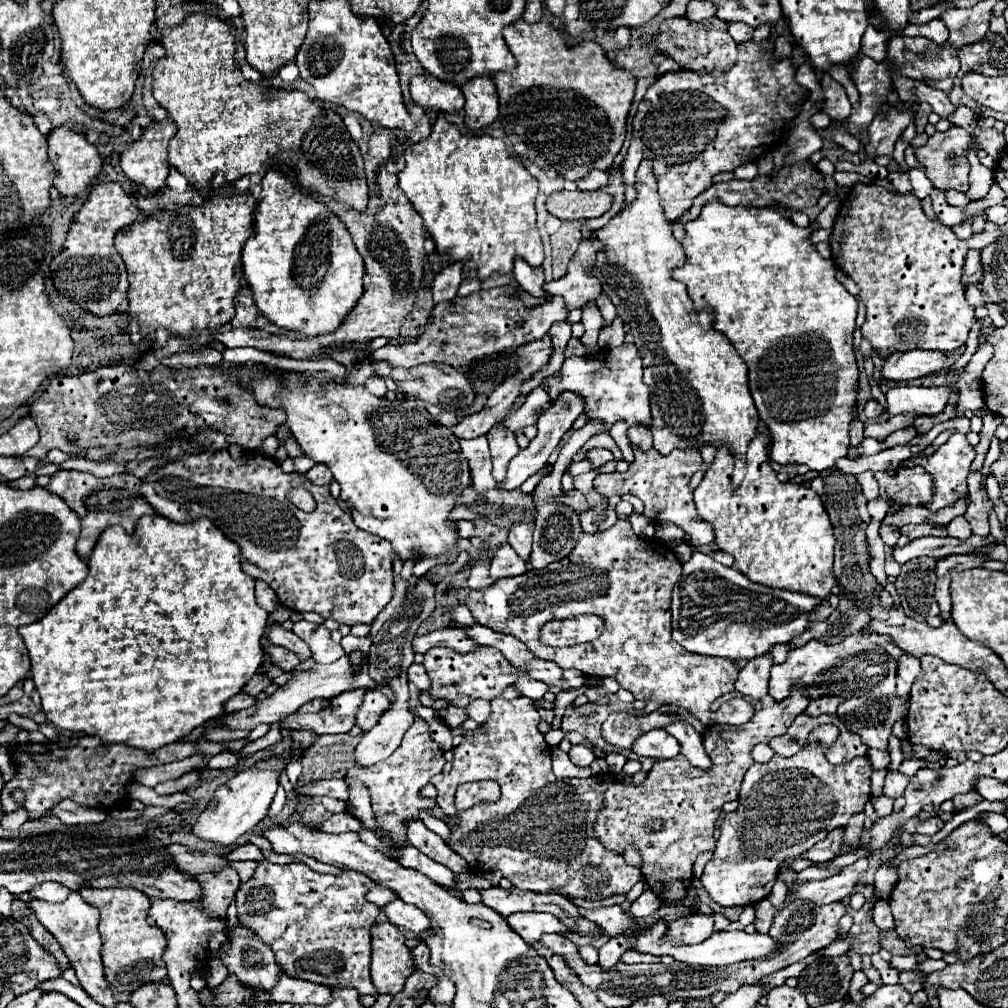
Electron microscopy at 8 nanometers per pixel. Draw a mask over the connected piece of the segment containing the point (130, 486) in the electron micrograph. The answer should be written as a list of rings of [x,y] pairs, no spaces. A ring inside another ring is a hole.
[[[58,470],[50,476],[48,492],[60,496],[72,508],[72,512],[78,514],[78,518],[82,522],[82,532],[80,532],[80,538],[76,544],[76,554],[82,560],[88,560],[88,556],[92,554],[92,548],[94,548],[98,536],[104,532],[104,528],[120,524],[126,528],[126,532],[134,532],[134,526],[140,516],[154,514],[154,510],[148,506],[148,502],[138,496],[136,488],[140,488],[140,480],[134,478],[132,474],[96,478],[94,474],[88,474],[88,472]]]

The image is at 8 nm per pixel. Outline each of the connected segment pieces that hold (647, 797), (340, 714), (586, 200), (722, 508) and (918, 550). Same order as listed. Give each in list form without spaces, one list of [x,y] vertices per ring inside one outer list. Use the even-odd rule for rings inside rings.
[[[734,690],[716,699],[712,703],[711,711],[716,712],[724,702],[735,697],[745,697],[748,702],[752,702],[756,712],[752,720],[742,726],[708,726],[703,734],[703,745],[712,760],[712,766],[708,770],[690,766],[688,760],[678,754],[670,760],[656,760],[644,784],[634,786],[614,782],[604,792],[604,802],[594,822],[596,838],[608,850],[620,854],[628,846],[636,846],[642,854],[642,876],[646,884],[658,894],[658,898],[666,902],[680,902],[686,896],[696,856],[700,852],[714,850],[714,828],[720,818],[722,804],[738,798],[744,774],[754,764],[752,748],[760,742],[770,742],[772,738],[788,732],[794,718],[802,714],[808,706],[808,700],[804,700],[800,692],[792,692],[788,700],[776,704],[776,700],[772,700],[772,696],[768,694],[756,700]],[[654,820],[662,822],[662,830],[650,830],[650,824]]]
[[[354,688],[348,692],[342,692],[340,696],[330,700],[328,708],[322,708],[316,714],[292,714],[284,720],[280,720],[280,728],[284,730],[312,730],[318,736],[320,734],[340,734],[350,732],[356,724],[356,712],[362,704],[366,690]]]
[[[560,190],[550,194],[546,200],[548,212],[560,220],[598,218],[610,210],[610,204],[612,198],[604,190],[594,190],[594,192]]]
[[[756,434],[752,444],[752,460],[748,464],[746,478],[734,488],[730,482],[732,470],[734,470],[734,456],[730,454],[728,446],[720,446],[716,450],[716,458],[710,464],[704,480],[694,490],[694,502],[702,516],[702,520],[710,522],[716,534],[716,544],[722,552],[728,552],[736,558],[736,570],[740,570],[746,578],[770,586],[770,588],[784,588],[792,592],[810,594],[816,598],[828,598],[832,594],[832,588],[836,584],[834,578],[834,534],[830,518],[824,510],[824,504],[820,496],[802,484],[792,482],[780,482],[776,478],[774,468],[770,466],[770,436],[768,434]]]
[[[926,536],[926,538],[918,538],[910,544],[906,544],[904,548],[894,548],[892,558],[898,564],[908,562],[910,558],[918,558],[918,556],[930,556],[930,558],[944,558],[950,554],[968,554],[968,552],[976,552],[982,550],[988,544],[994,544],[996,540],[992,536],[988,538],[980,538],[980,536],[972,536],[970,540],[956,540],[956,538],[936,538],[936,536]]]

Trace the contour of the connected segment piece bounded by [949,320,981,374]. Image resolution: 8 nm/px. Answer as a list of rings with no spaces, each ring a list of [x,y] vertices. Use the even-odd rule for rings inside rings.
[[[977,320],[973,324],[972,329],[968,335],[965,352],[951,366],[949,372],[957,374],[971,360],[973,354],[976,352],[979,345],[980,327],[981,327],[981,322]]]

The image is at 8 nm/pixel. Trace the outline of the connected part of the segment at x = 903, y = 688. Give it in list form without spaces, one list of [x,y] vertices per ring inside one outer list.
[[[902,654],[900,660],[898,660],[898,674],[896,674],[896,680],[898,680],[898,694],[900,696],[908,696],[912,684],[914,684],[914,678],[920,674],[920,660],[912,654]]]

